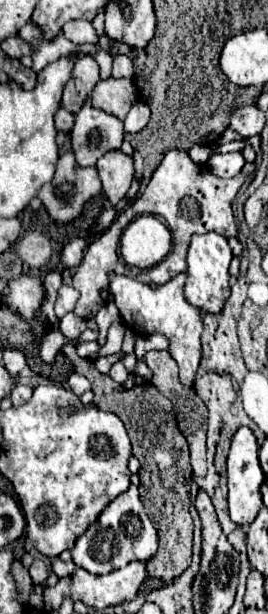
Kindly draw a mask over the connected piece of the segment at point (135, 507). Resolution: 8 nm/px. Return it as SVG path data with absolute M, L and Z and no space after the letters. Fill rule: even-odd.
M131 485L125 493L115 497L99 515L99 519L75 541L75 547L71 549L75 565L83 567L89 573L95 575L107 575L113 569L125 567L131 561L147 561L157 551L157 531L151 525L139 491L135 485Z

